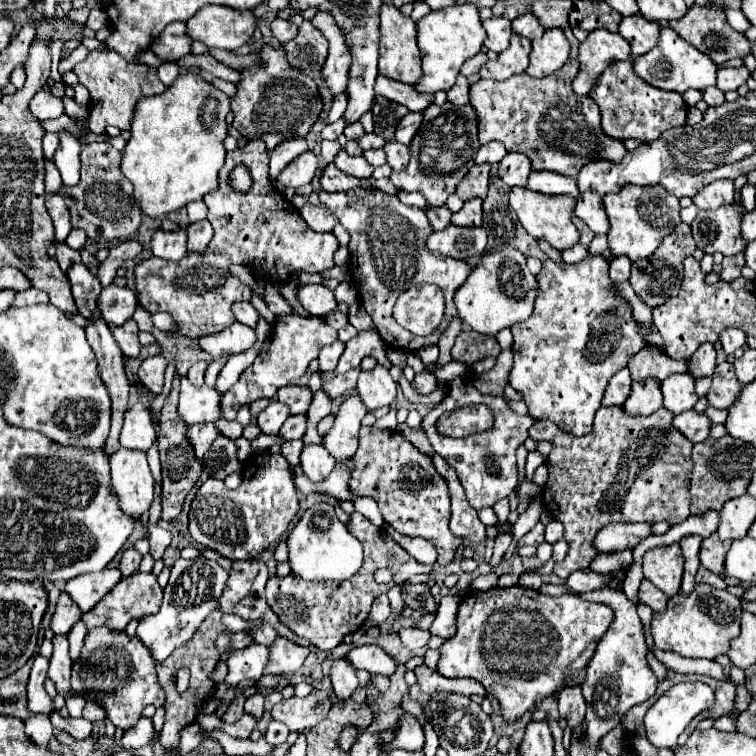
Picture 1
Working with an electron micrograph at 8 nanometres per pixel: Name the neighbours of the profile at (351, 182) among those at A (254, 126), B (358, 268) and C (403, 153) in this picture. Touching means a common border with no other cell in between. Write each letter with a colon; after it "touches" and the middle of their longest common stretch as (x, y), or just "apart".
A: apart
B: touches (340, 190)
C: apart

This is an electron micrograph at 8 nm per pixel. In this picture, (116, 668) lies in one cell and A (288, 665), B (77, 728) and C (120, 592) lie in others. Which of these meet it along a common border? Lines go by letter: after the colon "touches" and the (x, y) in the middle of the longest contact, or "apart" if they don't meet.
A: apart
B: apart
C: touches (108, 627)

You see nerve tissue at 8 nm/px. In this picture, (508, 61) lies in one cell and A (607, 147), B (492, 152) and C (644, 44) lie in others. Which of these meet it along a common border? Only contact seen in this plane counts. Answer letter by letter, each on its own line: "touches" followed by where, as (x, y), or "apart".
A: touches (504, 78)
B: apart
C: apart

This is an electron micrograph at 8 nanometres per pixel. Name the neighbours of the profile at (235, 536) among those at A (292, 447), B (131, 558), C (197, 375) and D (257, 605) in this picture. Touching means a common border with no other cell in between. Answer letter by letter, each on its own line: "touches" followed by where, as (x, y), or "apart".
A: touches (286, 460)
B: apart
C: apart
D: touches (243, 559)

